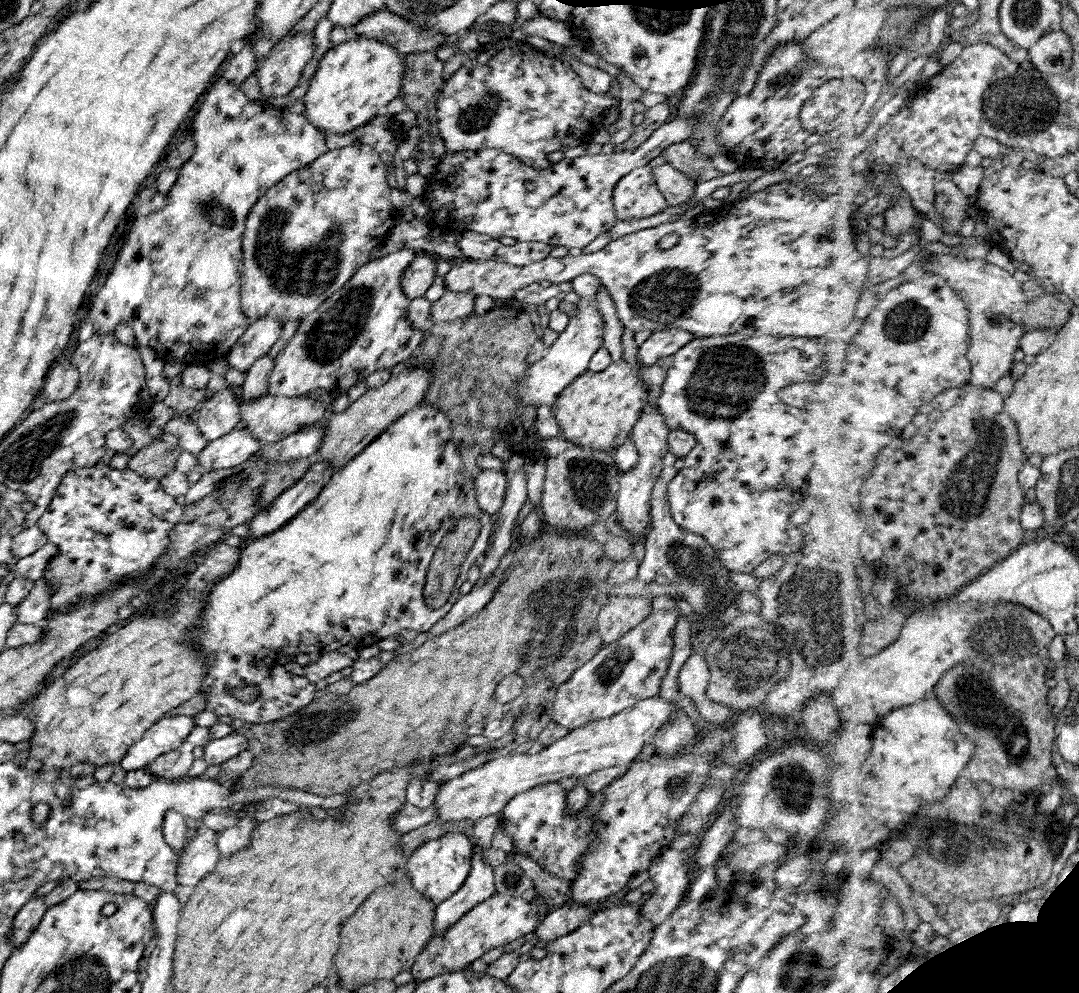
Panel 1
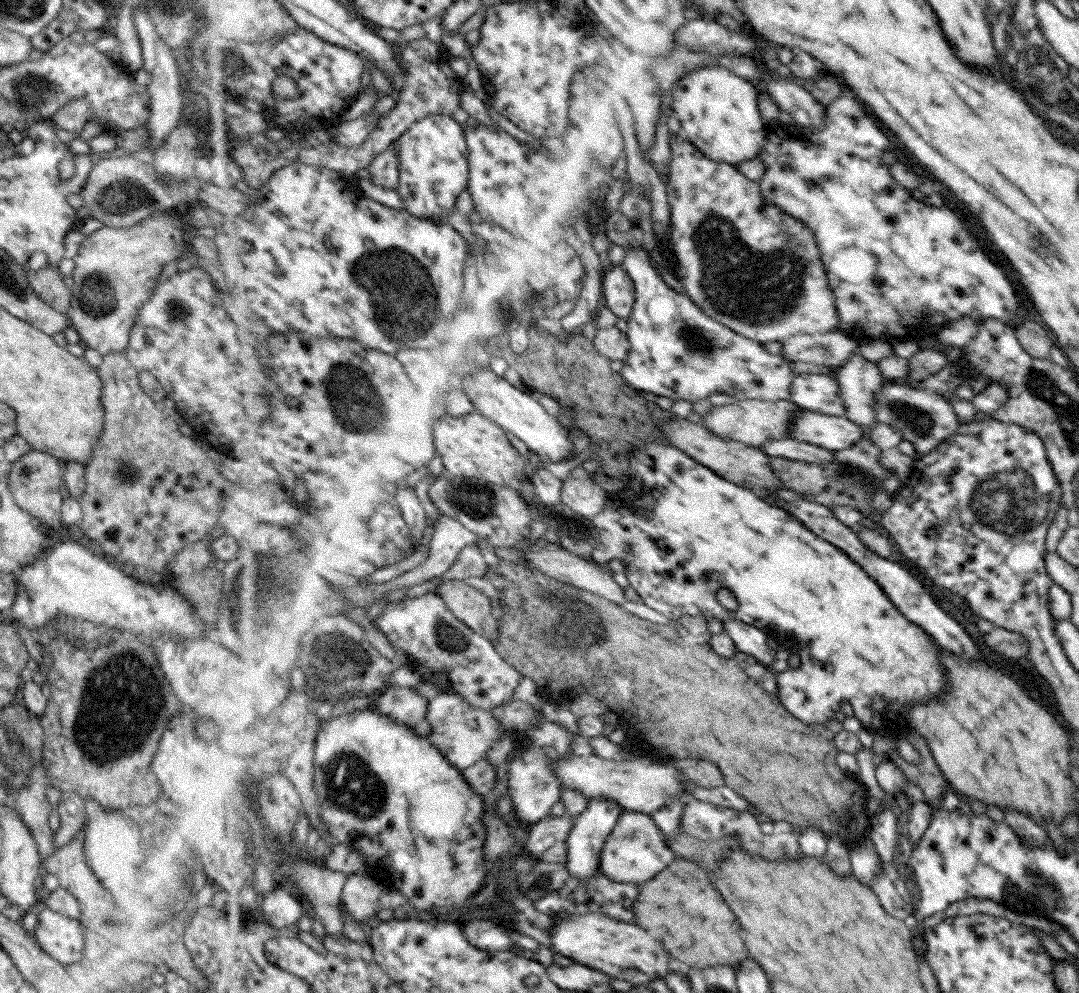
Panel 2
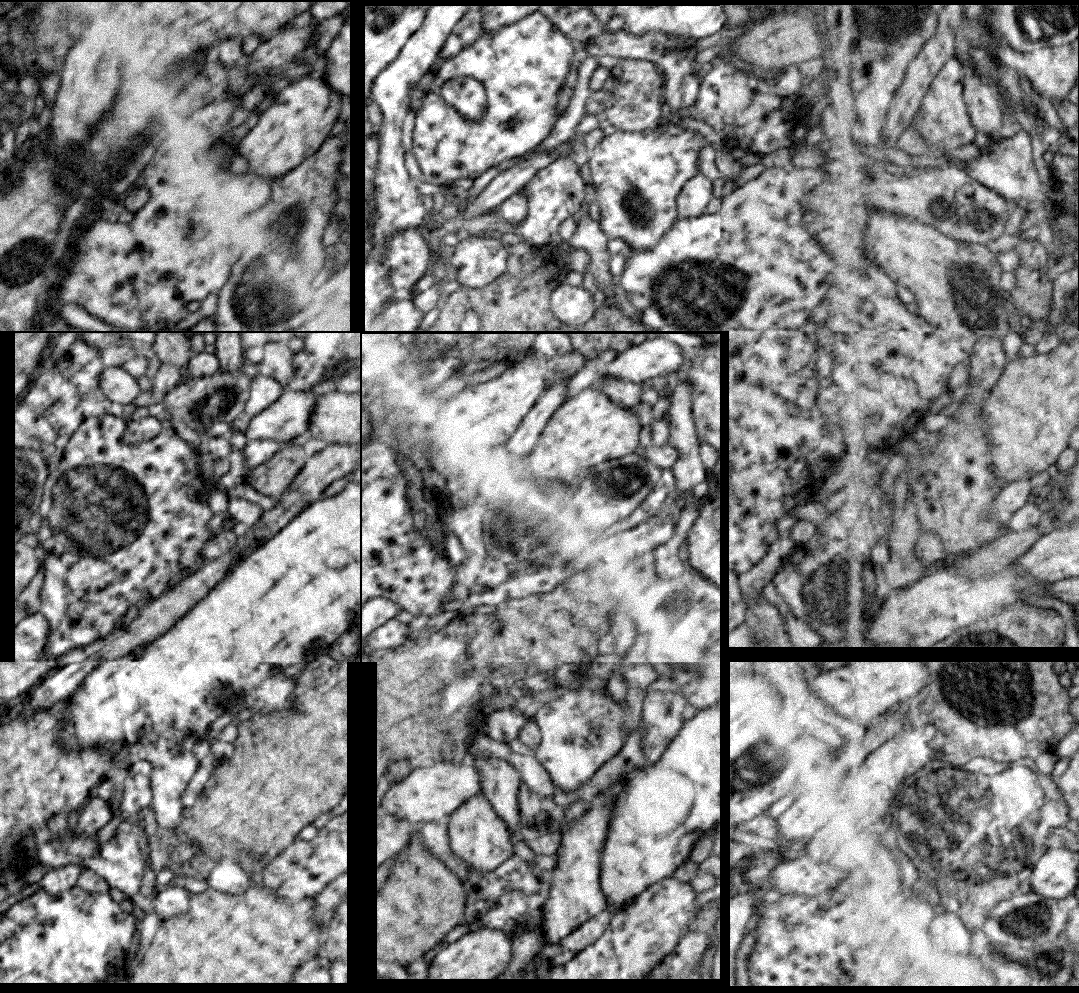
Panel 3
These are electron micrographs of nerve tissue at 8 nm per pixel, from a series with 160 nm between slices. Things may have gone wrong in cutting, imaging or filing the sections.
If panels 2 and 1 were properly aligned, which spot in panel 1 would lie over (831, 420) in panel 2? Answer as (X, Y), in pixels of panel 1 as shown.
(241, 431)

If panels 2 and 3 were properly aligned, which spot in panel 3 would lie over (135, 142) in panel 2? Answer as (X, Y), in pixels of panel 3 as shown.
(927, 154)

